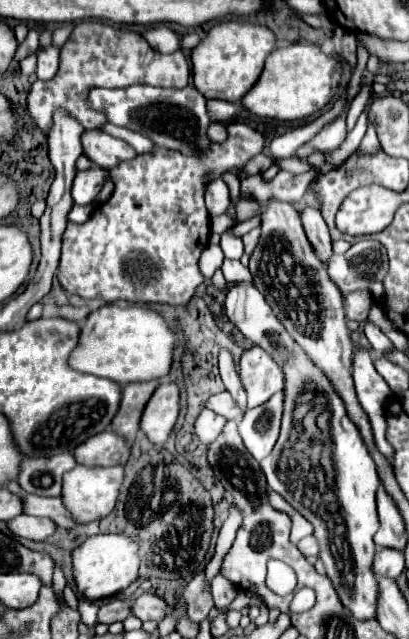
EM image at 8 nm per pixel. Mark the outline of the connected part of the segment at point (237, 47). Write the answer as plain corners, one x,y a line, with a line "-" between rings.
221,22
215,24
207,36
191,50
191,78
193,86
207,98
239,102
245,92
257,82
265,58
275,50
275,34
259,24
249,22

